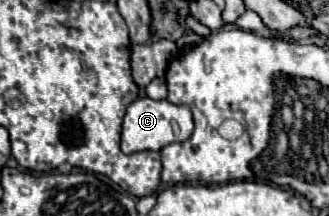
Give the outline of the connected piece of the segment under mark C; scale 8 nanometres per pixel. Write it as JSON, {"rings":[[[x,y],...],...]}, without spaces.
{"rings":[[[150,97],[136,99],[124,115],[122,123],[122,151],[124,153],[136,153],[136,151],[160,151],[162,147],[176,143],[176,141],[186,141],[190,137],[190,131],[194,129],[192,115],[188,107],[178,107],[164,101],[154,101]]]}

